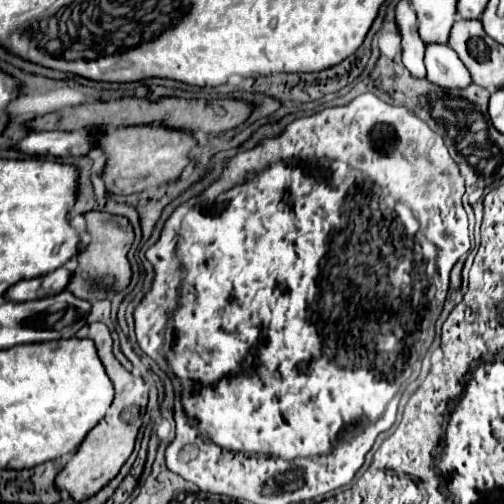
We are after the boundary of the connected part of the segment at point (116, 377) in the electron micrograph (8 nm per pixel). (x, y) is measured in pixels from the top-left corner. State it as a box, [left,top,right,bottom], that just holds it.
[57,323,147,501]

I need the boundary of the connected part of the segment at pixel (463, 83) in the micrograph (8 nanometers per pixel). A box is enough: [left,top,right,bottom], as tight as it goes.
[425,43,471,87]

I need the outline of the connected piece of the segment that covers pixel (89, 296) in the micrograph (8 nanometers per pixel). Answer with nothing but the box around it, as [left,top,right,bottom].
[65,211,133,301]

